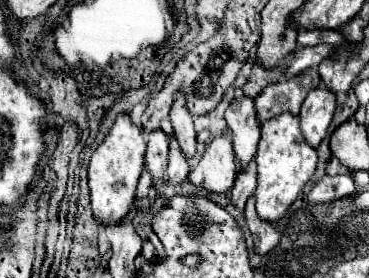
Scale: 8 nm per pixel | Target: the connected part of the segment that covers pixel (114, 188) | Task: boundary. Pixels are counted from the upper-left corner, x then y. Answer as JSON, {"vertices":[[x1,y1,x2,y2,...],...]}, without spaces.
{"vertices":[[118,115,114,127,106,135,104,143,98,145,98,149,94,151,88,163,88,185,92,193,90,201,92,201,94,221,98,225,102,227,120,225,130,213,136,201,136,185,144,167,144,153,146,153,146,143,142,131,130,121,128,115]]}

